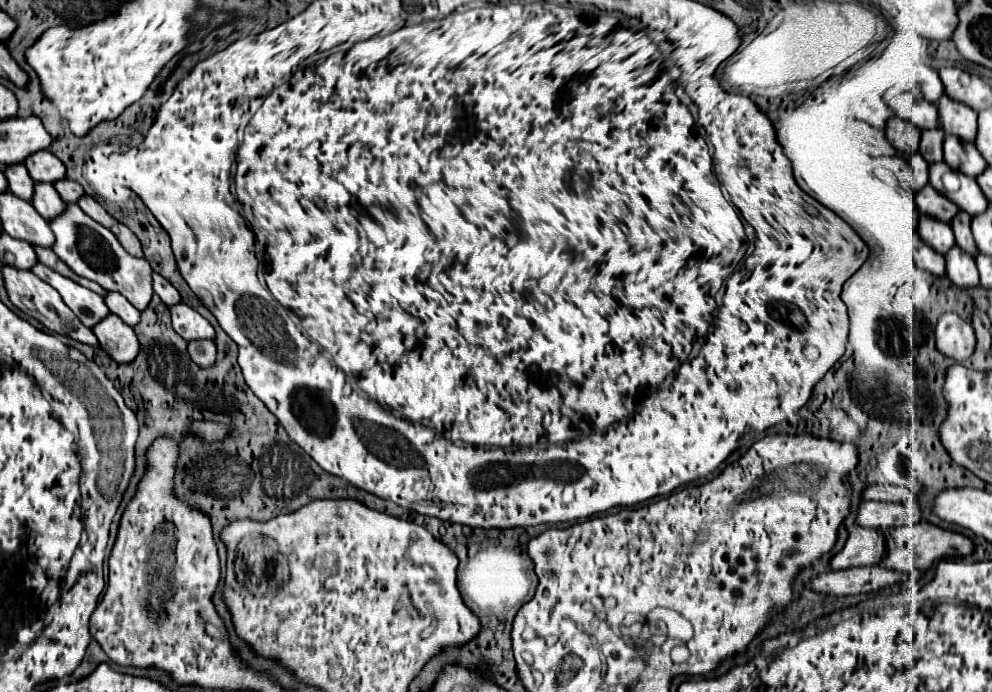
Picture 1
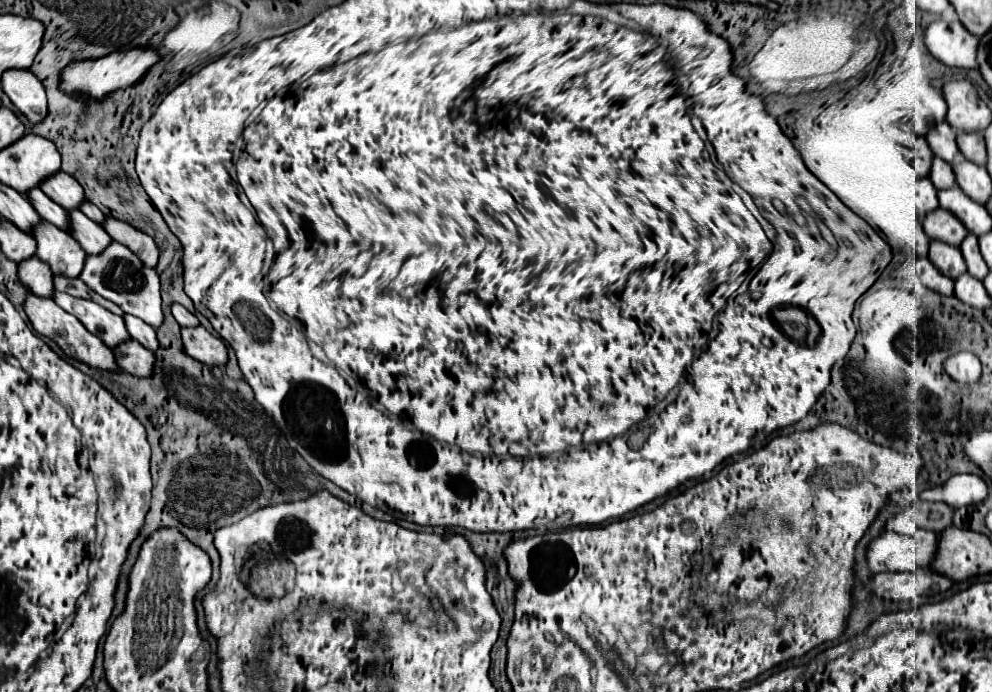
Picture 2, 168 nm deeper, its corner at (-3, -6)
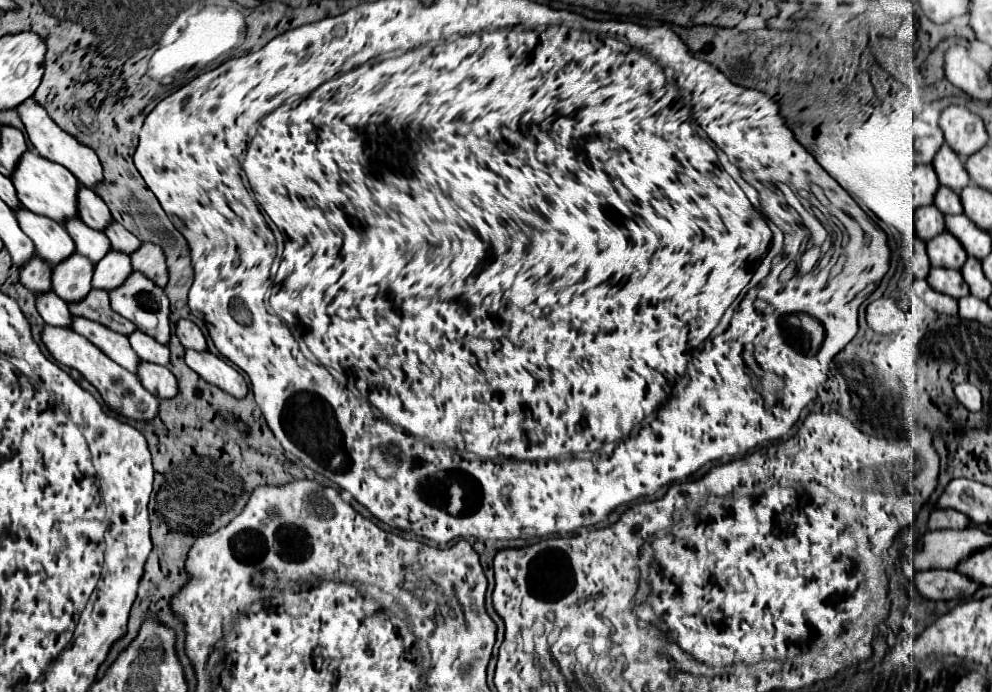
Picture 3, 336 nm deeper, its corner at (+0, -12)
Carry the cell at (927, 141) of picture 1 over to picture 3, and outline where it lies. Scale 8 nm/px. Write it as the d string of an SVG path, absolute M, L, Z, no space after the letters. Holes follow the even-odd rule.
M941 185L935 193L935 205L941 213L963 213L963 207L961 207L961 201L959 201L959 195L955 195L953 189L947 189L945 185Z

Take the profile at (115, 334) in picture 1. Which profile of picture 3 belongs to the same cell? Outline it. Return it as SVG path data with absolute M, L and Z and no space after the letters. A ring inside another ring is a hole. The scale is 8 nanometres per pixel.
M139 361L137 377L139 377L141 385L149 393L153 393L157 399L169 399L169 397L177 395L177 379L167 367Z

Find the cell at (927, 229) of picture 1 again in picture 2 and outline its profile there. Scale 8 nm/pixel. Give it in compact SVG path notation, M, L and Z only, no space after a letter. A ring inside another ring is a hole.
M932 241L930 243L928 259L948 279L958 279L958 275L964 275L966 273L966 263L962 259L962 253L956 247L950 247L946 243Z

